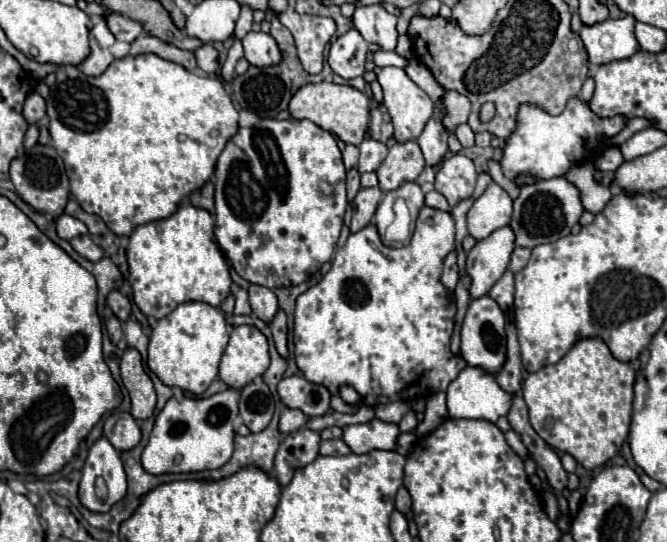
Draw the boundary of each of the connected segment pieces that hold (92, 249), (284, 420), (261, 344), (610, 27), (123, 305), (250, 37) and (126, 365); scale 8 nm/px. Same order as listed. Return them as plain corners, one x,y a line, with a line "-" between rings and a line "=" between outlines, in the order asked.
76,236
76,238
70,240
70,244
72,244
72,248
74,248
80,256
88,258
90,262
96,262
96,260
100,260
100,258
104,256
102,248
96,246
90,236
=
286,408
280,416
280,432
284,434
290,434
290,432
296,432
298,428
302,428
306,424
306,416
300,412
300,410
292,410
292,408
=
236,326
222,354
220,380
230,388
244,388
270,364
268,340
256,326
=
572,16
572,26
578,28
578,34
588,52
588,62
602,66
616,60
626,60
640,52
640,44
634,36
634,18
606,18
594,26
582,24
580,16
=
112,290
112,292
108,294
106,302
108,302
108,306
112,308
112,312
118,316
120,322
126,322
126,320
128,320
132,306
130,306
130,300
128,300
126,296
122,296
118,290
=
248,32
244,36
242,44
244,44
244,58
254,66
264,68
270,64
278,64
282,58
278,44
274,42
274,38
270,34
=
128,348
120,360
120,374
122,374
122,382
130,392
132,398
132,410
130,414
136,420
144,420
150,418
156,406
156,392
154,392
154,384
150,380
150,376
144,370
142,364
142,356
138,350

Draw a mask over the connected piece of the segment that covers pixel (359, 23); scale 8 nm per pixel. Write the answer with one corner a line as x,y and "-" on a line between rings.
382,4
356,8
352,22
354,22
354,28
364,36
364,40
368,44
376,44
376,46
380,46
380,50
390,50
390,52
396,50
398,16
388,14
382,8

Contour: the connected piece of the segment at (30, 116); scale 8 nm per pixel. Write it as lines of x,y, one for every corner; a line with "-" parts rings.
30,92
28,98
26,98
26,102
24,102
22,114
24,114
24,118
26,118
28,124
36,124
46,114
46,102
44,102
44,98
38,92

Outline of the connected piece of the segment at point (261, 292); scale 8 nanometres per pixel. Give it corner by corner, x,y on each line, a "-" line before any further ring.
250,284
248,294
250,294
252,312
254,312
258,318
270,322
270,320
274,318
276,310
278,310
276,294
274,294
270,288
266,288
266,286
254,286
254,284

